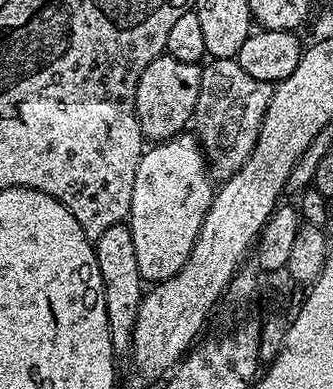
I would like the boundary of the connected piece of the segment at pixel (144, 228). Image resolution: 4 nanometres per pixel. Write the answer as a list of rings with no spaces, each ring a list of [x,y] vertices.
[[[185,132],[183,134],[176,134],[172,138],[165,140],[165,142],[149,145],[145,149],[144,154],[140,157],[138,172],[134,172],[134,196],[130,200],[130,212],[126,219],[128,231],[130,231],[134,240],[134,252],[138,259],[138,272],[145,283],[155,284],[170,280],[170,276],[177,274],[182,268],[182,264],[186,264],[186,260],[190,260],[190,252],[194,248],[194,242],[198,240],[198,232],[202,228],[202,220],[206,220],[206,212],[212,203],[213,193],[214,179],[208,169],[208,159],[204,157],[204,149],[200,146],[200,139],[196,137],[195,133]]]

